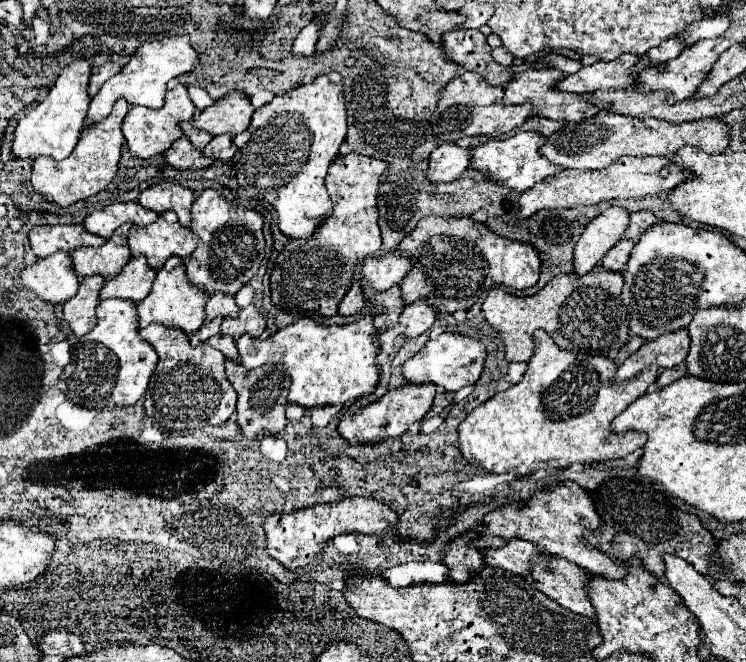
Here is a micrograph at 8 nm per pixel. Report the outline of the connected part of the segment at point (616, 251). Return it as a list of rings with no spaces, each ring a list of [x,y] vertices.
[[[621,240],[617,246],[613,246],[609,252],[607,252],[607,256],[603,258],[603,268],[609,268],[609,270],[613,270],[613,272],[623,272],[625,270],[625,264],[627,264],[627,260],[629,260],[629,254],[631,254],[631,250],[633,250],[633,246],[635,246],[635,242],[631,240]]]

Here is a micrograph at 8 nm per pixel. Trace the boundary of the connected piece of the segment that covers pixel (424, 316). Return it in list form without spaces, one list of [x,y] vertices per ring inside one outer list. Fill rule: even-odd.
[[[417,300],[417,304],[407,304],[399,316],[399,324],[405,326],[405,338],[415,338],[429,330],[437,318],[437,312],[425,304],[425,300]]]

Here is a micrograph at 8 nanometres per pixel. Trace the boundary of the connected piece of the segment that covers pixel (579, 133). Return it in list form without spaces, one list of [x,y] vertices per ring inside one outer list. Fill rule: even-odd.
[[[601,112],[593,118],[571,122],[563,130],[551,134],[541,148],[543,156],[553,164],[561,164],[573,170],[603,170],[621,156],[673,156],[681,146],[699,146],[709,154],[721,154],[729,146],[729,126],[719,118],[693,120],[683,124],[663,122],[655,118],[633,120],[613,112]]]

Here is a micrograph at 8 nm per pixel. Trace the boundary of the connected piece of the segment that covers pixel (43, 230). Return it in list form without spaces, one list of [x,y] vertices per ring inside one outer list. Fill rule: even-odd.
[[[83,224],[65,226],[37,226],[29,232],[29,244],[35,256],[45,258],[57,250],[73,252],[79,246],[101,246],[105,238],[95,236],[83,228]]]

